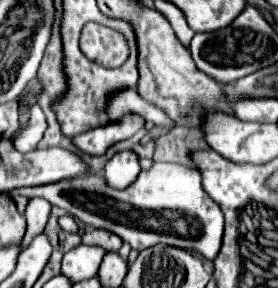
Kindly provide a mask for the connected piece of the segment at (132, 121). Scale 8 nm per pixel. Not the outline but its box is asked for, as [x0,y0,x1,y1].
[75,114,145,156]

